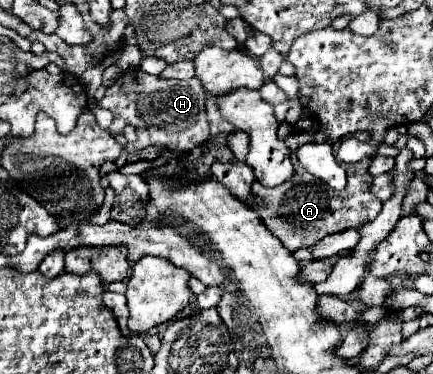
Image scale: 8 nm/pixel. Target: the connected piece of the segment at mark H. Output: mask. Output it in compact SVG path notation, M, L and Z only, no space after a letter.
M141 69L125 71L119 81L107 87L105 97L99 101L99 107L109 109L113 113L111 133L123 131L127 123L133 127L155 127L163 129L165 133L151 133L155 145L165 145L167 149L175 151L189 151L199 143L209 139L209 123L205 117L205 89L197 77L177 81L177 79L163 79L147 75Z

